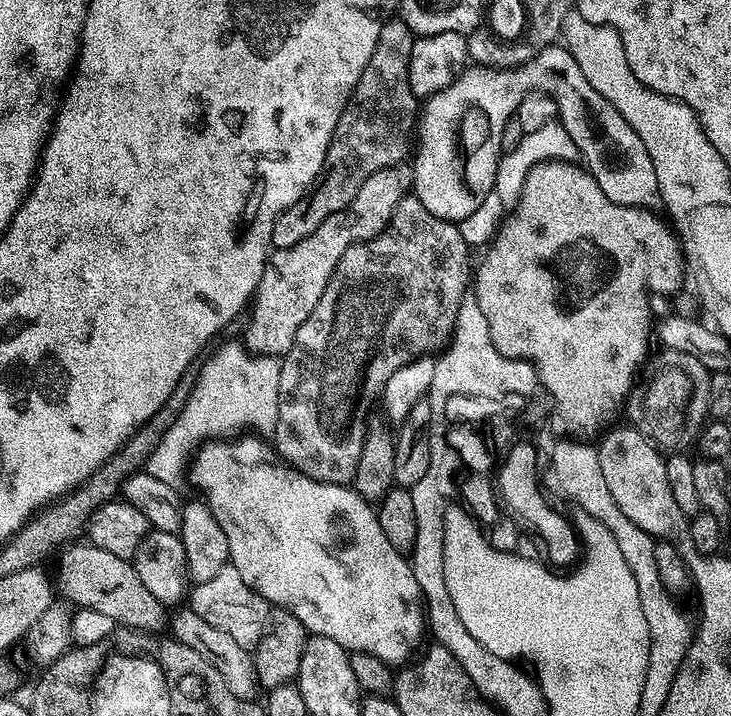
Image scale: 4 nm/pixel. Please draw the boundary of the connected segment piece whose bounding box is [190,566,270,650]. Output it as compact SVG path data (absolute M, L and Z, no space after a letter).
M231 566L214 574L210 582L195 585L190 592L190 607L194 610L194 614L206 618L210 626L230 634L230 638L234 638L238 646L249 650L255 649L257 642L262 638L270 611L268 601L260 597L253 588L246 586L242 574L238 574L238 570Z

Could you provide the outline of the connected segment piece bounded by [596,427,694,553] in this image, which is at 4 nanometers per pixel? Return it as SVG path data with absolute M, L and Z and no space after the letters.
M609 429L597 445L602 478L622 514L652 538L666 539L679 553L694 548L689 517L678 507L667 481L665 457L639 430Z

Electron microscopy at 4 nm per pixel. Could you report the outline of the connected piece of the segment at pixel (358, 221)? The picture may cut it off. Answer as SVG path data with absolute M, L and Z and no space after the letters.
M411 163L396 164L393 168L383 168L366 182L362 190L354 194L347 204L329 211L316 224L314 234L302 238L289 248L277 248L269 255L268 265L256 287L256 295L251 303L252 321L244 332L242 343L249 351L260 356L283 358L292 349L298 326L310 318L322 290L330 282L338 262L351 244L367 245L367 240L375 241L391 225L397 215L396 207L404 200L404 195L414 188L414 168Z

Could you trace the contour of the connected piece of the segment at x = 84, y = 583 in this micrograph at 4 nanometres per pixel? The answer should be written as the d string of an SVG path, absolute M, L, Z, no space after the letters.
M72 542L67 545L68 548L60 556L60 561L56 564L56 578L54 574L54 584L65 601L69 605L75 606L77 609L89 608L90 610L98 610L98 614L106 614L106 618L112 620L113 625L120 626L125 624L128 628L136 628L141 624L142 627L148 628L151 624L165 623L166 608L165 605L158 602L158 598L154 598L154 594L150 594L150 590L146 590L142 578L138 578L138 570L132 565L131 560L123 560L117 558L115 554L109 554L107 550L102 550L98 546L94 546L90 542Z

